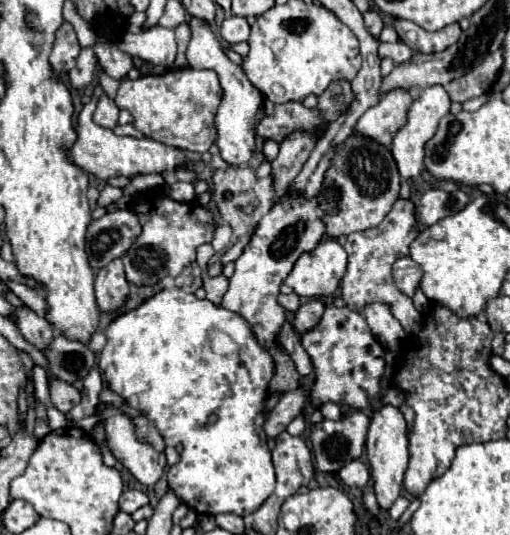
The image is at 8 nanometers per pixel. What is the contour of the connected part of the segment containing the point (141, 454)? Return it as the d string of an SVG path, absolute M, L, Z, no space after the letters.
M127 414L109 416L105 420L105 434L113 456L119 458L141 484L154 485L163 476L163 468L157 464L159 454L135 438L135 428Z

